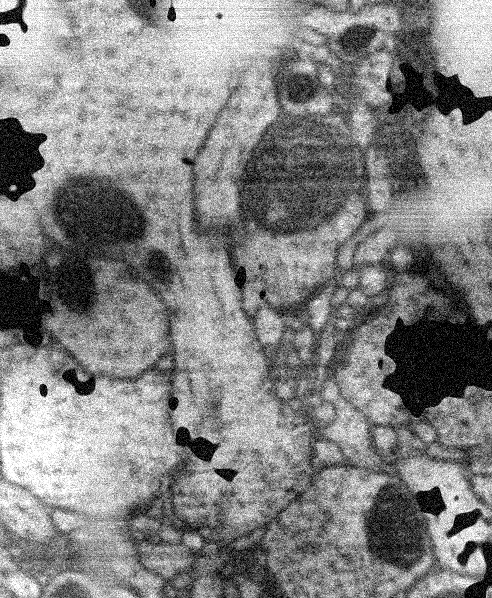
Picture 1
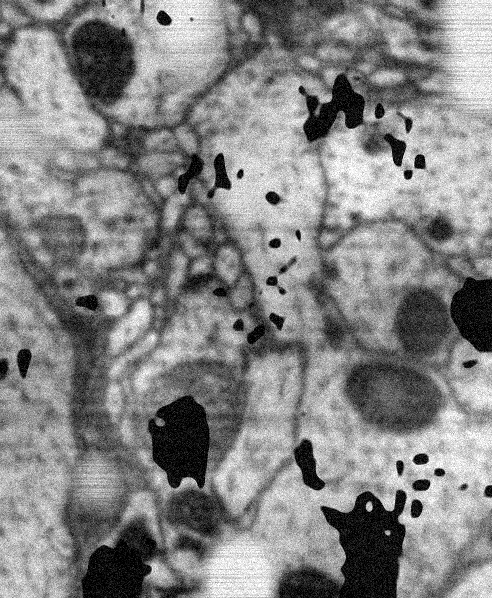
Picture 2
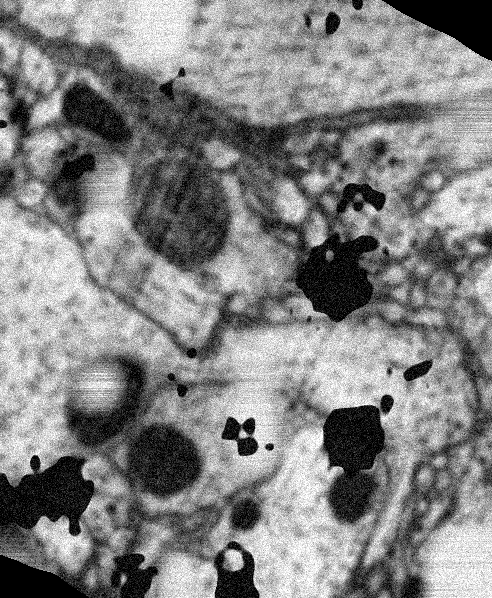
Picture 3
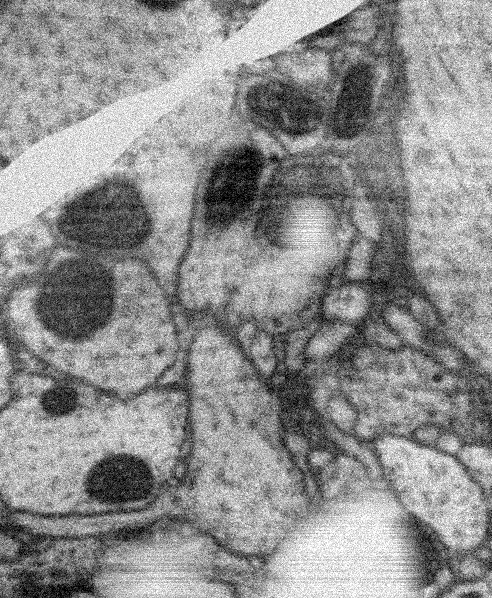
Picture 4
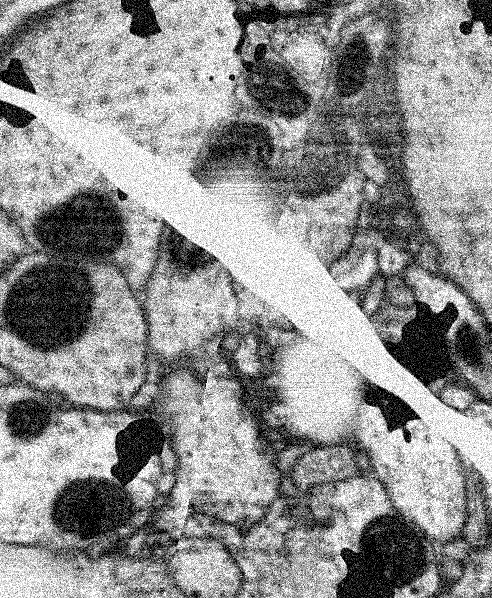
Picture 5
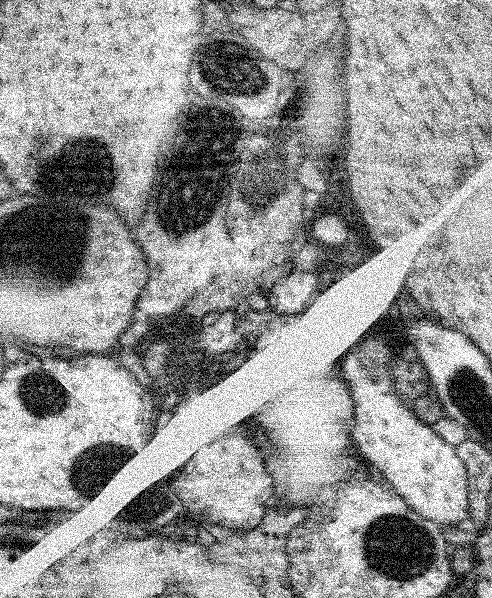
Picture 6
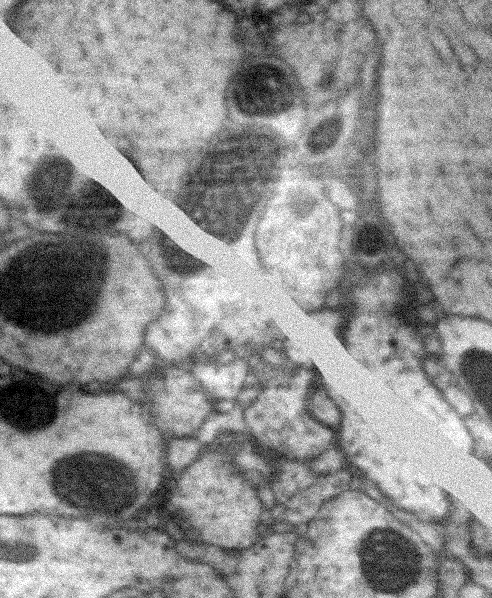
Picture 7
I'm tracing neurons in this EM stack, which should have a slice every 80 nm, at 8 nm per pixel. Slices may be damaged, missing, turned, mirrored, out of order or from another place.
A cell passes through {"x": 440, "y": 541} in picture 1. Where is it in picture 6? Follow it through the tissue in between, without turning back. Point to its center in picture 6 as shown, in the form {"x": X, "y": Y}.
{"x": 423, "y": 469}

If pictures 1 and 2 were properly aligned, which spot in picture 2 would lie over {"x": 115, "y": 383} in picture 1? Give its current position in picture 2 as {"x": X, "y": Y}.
{"x": 379, "y": 219}

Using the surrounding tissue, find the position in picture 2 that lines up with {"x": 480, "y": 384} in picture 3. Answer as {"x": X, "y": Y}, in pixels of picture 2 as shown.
{"x": 228, "y": 64}

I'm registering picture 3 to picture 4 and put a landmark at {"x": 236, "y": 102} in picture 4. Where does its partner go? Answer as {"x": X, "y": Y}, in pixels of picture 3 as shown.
{"x": 62, "y": 230}

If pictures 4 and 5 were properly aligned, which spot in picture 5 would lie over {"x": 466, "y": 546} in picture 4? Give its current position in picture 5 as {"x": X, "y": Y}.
{"x": 449, "y": 547}

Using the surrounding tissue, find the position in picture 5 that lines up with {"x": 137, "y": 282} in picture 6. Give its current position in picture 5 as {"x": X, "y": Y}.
{"x": 142, "y": 338}

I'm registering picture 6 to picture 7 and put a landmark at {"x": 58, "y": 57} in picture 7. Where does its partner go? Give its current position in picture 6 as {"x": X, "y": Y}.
{"x": 23, "y": 58}

